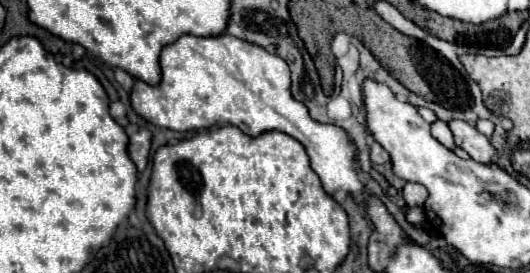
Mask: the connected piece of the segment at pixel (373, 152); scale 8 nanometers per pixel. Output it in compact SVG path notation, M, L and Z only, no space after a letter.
M372 141L368 147L370 147L370 161L372 161L374 165L382 165L382 163L388 161L388 153L386 153L376 141Z

